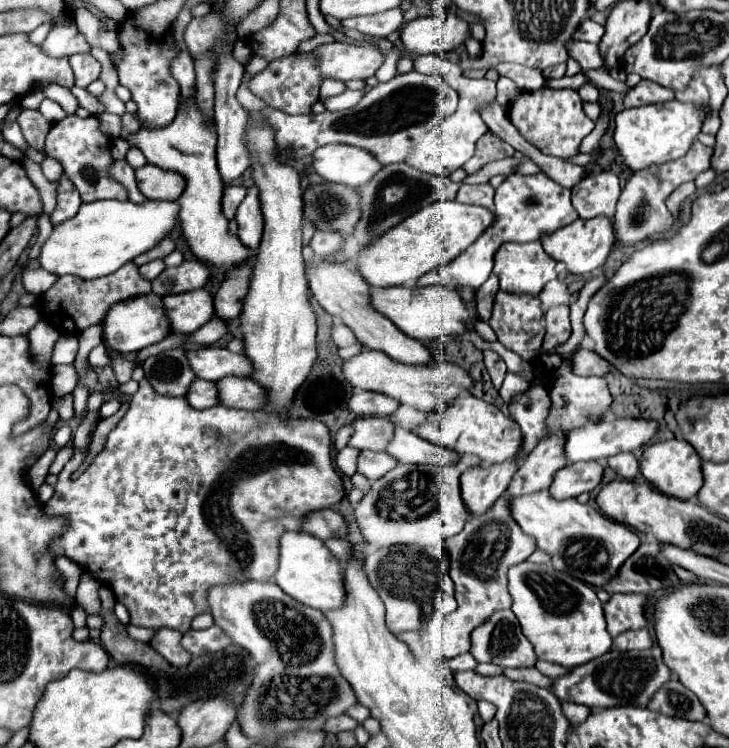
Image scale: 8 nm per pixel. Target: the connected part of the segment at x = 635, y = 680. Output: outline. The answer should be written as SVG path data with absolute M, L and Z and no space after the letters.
M653 645L645 651L607 651L599 659L585 663L583 667L573 667L567 675L555 677L551 685L551 693L561 701L573 701L587 705L591 709L607 709L607 707L647 707L651 695L673 677L669 667L661 659L661 649Z

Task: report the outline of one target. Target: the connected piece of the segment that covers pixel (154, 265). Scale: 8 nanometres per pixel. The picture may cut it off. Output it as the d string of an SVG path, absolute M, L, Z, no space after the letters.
M157 259L157 261L151 261L151 263L147 263L147 265L141 265L141 267L139 267L139 273L141 273L141 277L143 277L143 279L153 281L153 279L163 271L163 269L165 269L163 261L161 261L161 259Z

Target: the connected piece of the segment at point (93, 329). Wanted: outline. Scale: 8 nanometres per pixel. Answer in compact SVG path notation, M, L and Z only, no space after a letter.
M91 325L85 331L79 333L79 353L75 359L75 369L83 369L87 363L87 355L91 351L91 347L103 343L103 333L101 333L101 325Z

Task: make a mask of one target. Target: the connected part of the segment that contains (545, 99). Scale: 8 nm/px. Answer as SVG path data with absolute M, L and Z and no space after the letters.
M541 87L537 91L523 91L517 101L511 103L509 119L519 129L519 133L541 153L561 159L577 155L583 137L595 129L595 121L585 117L583 101L575 89Z

